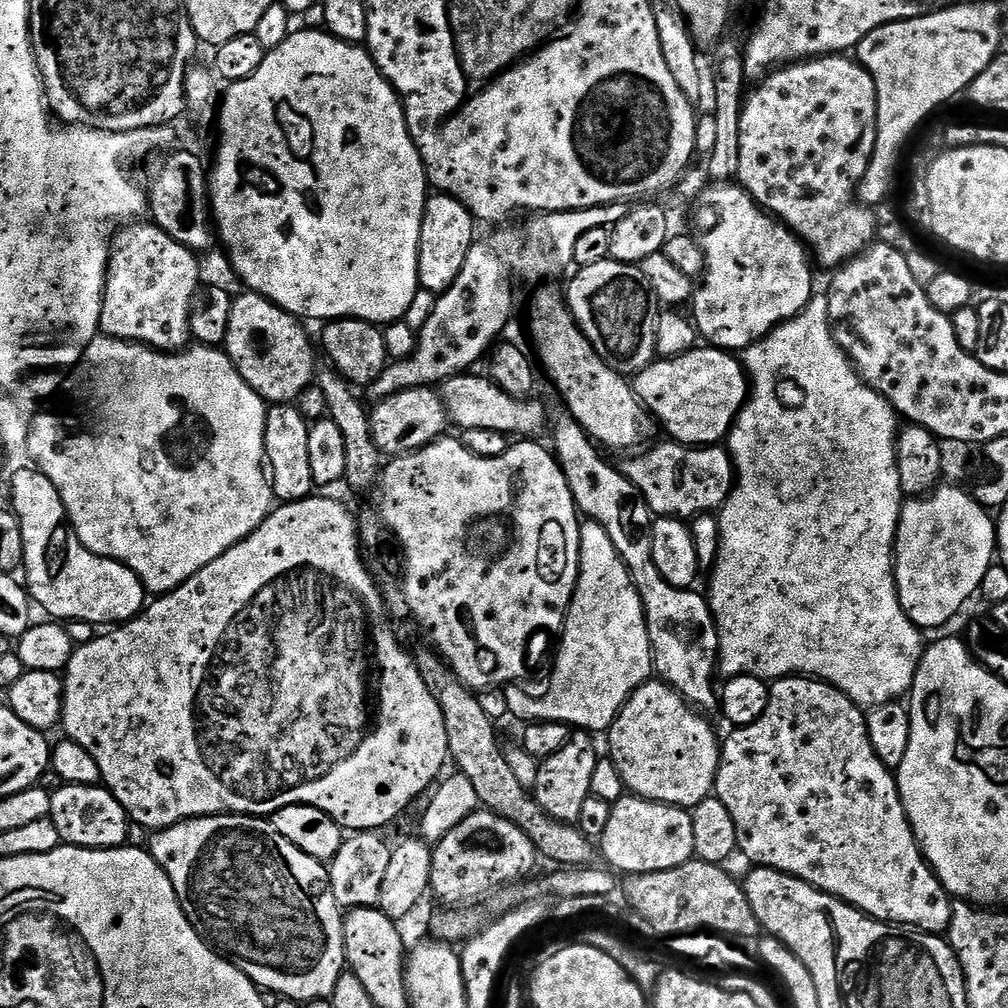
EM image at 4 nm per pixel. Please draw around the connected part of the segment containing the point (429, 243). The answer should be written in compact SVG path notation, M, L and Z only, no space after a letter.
M429 195L418 242L418 278L421 288L442 294L458 278L466 262L466 254L474 243L472 224L474 225L474 217L462 202L458 202L453 196Z

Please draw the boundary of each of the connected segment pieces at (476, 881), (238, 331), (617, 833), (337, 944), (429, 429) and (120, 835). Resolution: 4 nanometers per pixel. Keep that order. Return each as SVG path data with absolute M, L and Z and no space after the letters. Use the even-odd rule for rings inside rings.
M479 808L435 843L430 890L448 904L468 904L491 887L498 888L528 875L539 860L533 840L523 829L491 809Z
M247 290L241 291L241 296L238 295L232 302L232 313L230 314L230 326L228 327L228 334L223 342L223 347L226 349L228 357L232 359L232 364L238 370L238 374L248 385L258 393L269 405L274 404L291 404L299 401L299 396L307 390L308 387L313 387L314 381L317 379L318 365L316 366L316 352L312 349L312 340L304 333L305 325L301 323L295 316L291 316L289 312L283 312L276 304L271 304L266 297L260 296L256 292L249 292Z
M625 794L612 805L610 823L598 842L598 848L602 860L604 856L603 863L620 874L641 876L682 866L696 855L692 813L677 808L675 804L659 804L656 800L645 800L643 796Z
M213 814L211 816L195 816L193 820L184 820L181 824L175 824L163 830L151 833L152 845L150 851L152 857L162 866L162 870L170 878L174 890L178 894L180 904L188 914L188 920L196 925L196 931L233 964L243 968L245 974L250 977L257 988L265 993L277 992L277 997L307 1002L310 1000L327 1000L334 994L334 986L338 984L338 978L346 970L344 958L344 916L342 907L335 900L329 880L329 869L321 861L315 860L310 854L298 850L294 842L282 838L278 830L274 830L271 819L258 816L241 816L239 814Z
M428 386L402 389L379 401L375 407L370 412L373 440L384 454L417 452L441 439L447 433L444 431L450 428L448 412L439 391Z
M65 784L51 789L50 814L61 841L73 848L122 848L129 843L128 811L114 798L107 787L100 784Z

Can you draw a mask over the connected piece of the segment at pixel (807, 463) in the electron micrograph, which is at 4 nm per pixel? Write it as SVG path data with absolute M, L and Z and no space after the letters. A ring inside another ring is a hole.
M824 298L812 299L793 320L779 324L757 344L743 349L742 363L750 377L750 391L748 401L736 415L732 431L726 437L726 451L732 457L734 483L732 493L718 512L720 549L716 552L716 569L712 572L712 581L706 591L708 606L716 620L716 633L720 639L719 671L724 672L725 677L757 676L769 682L782 680L785 676L815 678L837 688L841 696L849 696L864 710L899 701L911 693L916 671L924 656L926 639L925 633L902 610L896 589L894 553L902 507L902 489L896 465L898 413L887 396L878 394L860 377L855 364L836 341L832 322L828 319L828 301ZM800 384L809 387L810 397L804 398L804 408L798 404L798 394L802 394L798 392Z

